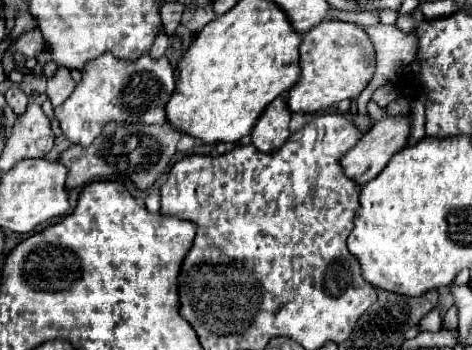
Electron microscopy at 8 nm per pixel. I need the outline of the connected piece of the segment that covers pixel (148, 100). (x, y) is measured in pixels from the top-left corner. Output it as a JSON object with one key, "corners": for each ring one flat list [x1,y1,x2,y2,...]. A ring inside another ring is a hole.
{"corners":[[111,54,99,56,95,62,87,64,83,70,83,80,75,86,73,94,55,108,55,118,59,120,63,136,71,144,87,148,99,130,111,120,119,122,143,122,143,124,167,124,165,102,175,90,175,74,169,60,163,56,151,60,143,56,135,62,117,62]]}

